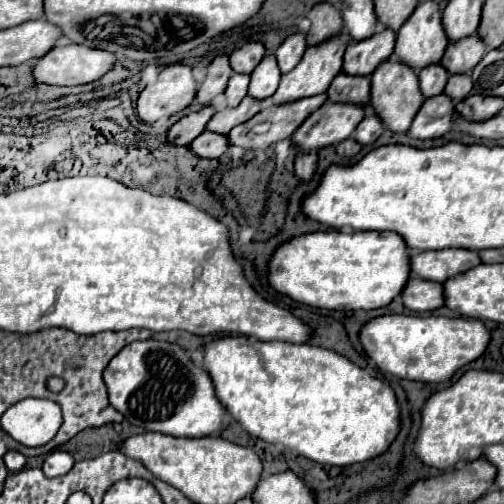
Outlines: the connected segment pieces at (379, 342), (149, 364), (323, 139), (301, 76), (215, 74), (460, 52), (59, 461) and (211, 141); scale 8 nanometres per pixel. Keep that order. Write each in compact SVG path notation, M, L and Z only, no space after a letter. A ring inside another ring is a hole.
M383 315L361 329L361 343L381 371L401 379L445 383L467 363L479 359L491 341L491 331L479 319L451 319L439 315Z
M155 339L133 341L109 361L103 379L111 405L145 431L199 439L221 433L227 427L227 409L217 399L209 373L199 363L191 361L185 349L175 343Z
M327 101L325 105L321 105L321 109L311 113L305 123L293 133L291 145L305 153L337 145L353 135L363 117L365 109Z
M341 33L341 37L333 37L333 41L325 41L325 45L309 47L305 51L305 57L301 59L301 65L297 65L297 69L293 69L293 73L287 73L287 75L281 77L279 89L273 95L273 103L285 105L285 103L293 103L293 101L299 101L299 99L305 99L305 97L327 93L331 81L337 77L337 73L341 73L343 53L345 53L347 41L349 41L349 35Z
M225 55L215 57L213 63L209 65L207 79L197 93L197 103L209 105L213 101L213 97L221 95L227 89L227 81L231 75L233 75L233 69L229 65L229 57L225 57Z
M469 37L469 41L461 41L461 45L449 43L441 65L449 73L469 73L485 55L485 45L481 45L479 37Z
M53 451L45 457L43 473L47 477L59 477L65 475L73 467L73 457L67 451Z
M201 133L199 137L193 139L189 149L201 159L217 159L221 157L221 153L229 149L229 141L227 137L221 137L215 133Z

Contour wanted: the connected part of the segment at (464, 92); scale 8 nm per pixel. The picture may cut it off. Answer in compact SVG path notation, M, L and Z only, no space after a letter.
M451 75L449 85L445 87L445 95L451 97L455 103L459 103L471 95L471 89L473 89L473 81L469 75Z

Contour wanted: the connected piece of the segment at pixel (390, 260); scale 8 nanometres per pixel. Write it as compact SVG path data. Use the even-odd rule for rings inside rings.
M393 231L307 233L281 245L269 265L269 283L295 301L321 309L379 309L401 295L411 279L411 249Z

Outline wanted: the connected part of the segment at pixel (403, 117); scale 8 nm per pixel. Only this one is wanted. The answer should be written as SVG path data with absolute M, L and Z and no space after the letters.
M395 59L385 61L377 73L371 77L371 109L373 113L383 121L383 125L393 133L407 133L417 111L421 109L425 97L419 89L419 77L417 71L409 69L407 65L401 65Z

